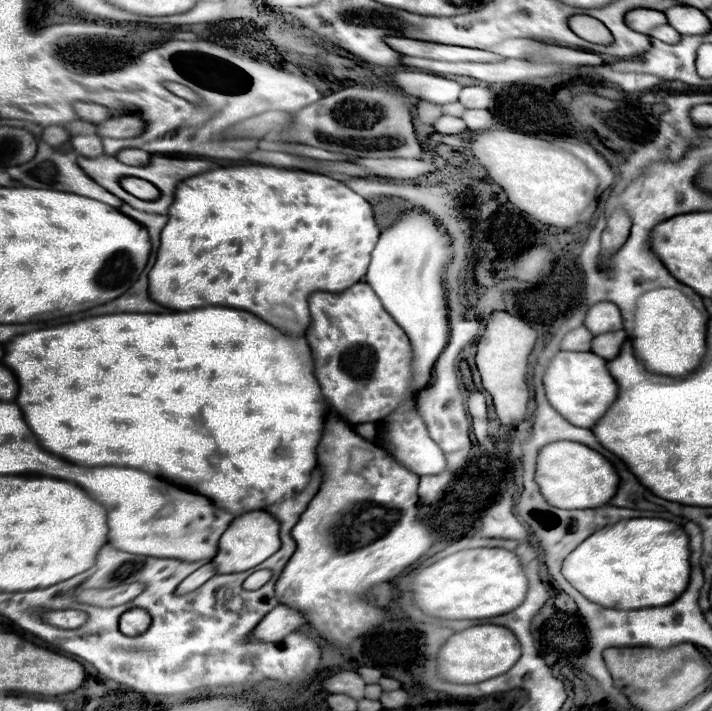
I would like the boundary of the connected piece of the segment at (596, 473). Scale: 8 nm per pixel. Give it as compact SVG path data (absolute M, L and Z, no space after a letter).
M552 442L536 458L536 484L548 504L556 508L598 508L610 502L618 488L614 466L596 450L578 442Z

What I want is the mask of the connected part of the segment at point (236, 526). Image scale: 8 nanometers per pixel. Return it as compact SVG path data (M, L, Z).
M264 510L260 512L248 512L244 516L238 516L230 522L226 532L220 536L218 544L218 556L212 560L218 574L230 574L230 572L244 572L252 570L258 564L262 564L266 558L270 558L278 548L280 548L280 538L278 538L278 528L280 524Z

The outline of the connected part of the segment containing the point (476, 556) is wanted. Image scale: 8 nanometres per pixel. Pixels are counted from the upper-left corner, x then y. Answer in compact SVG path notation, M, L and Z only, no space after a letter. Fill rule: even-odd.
M466 548L422 568L412 584L414 604L428 616L444 620L484 620L512 612L522 604L528 578L518 556L506 548Z

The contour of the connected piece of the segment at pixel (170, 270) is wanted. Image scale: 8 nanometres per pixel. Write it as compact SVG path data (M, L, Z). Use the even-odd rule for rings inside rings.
M262 164L220 166L178 184L168 222L160 232L156 262L148 272L148 292L154 302L170 310L228 306L252 312L282 332L304 336L310 324L308 296L318 290L344 292L360 282L378 236L372 206L344 182Z

